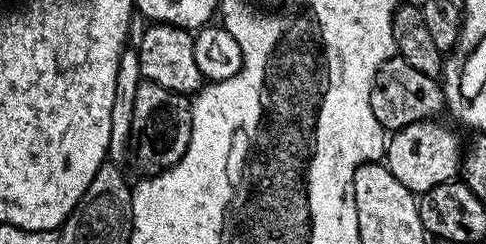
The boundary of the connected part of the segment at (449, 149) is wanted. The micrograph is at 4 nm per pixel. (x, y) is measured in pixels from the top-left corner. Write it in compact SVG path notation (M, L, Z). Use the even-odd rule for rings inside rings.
M437 120L412 122L410 126L404 126L403 129L396 131L388 139L385 147L383 162L388 166L391 176L395 176L395 180L399 180L399 184L403 184L417 196L426 194L431 188L435 188L435 184L454 181L461 168L462 147L460 145L457 147L456 136L447 127L440 126L439 123L440 121Z

